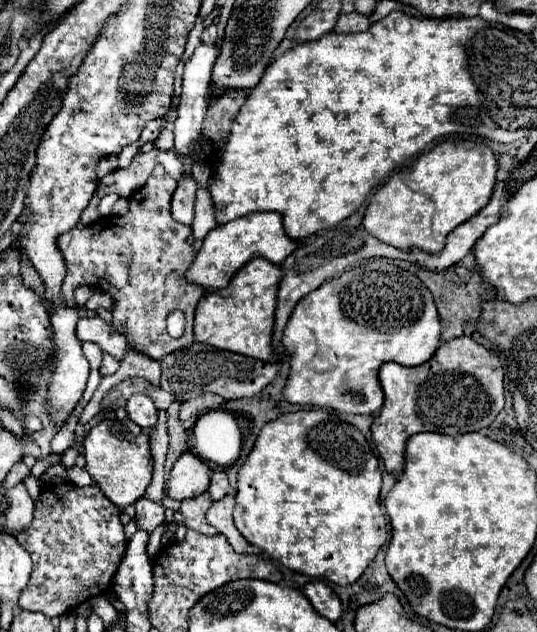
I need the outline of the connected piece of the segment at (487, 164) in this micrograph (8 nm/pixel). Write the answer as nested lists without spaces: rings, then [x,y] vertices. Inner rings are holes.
[[[465,138],[440,142],[377,189],[362,224],[372,236],[390,246],[404,250],[420,248],[436,254],[456,226],[478,214],[490,202],[496,172],[498,156],[486,142]]]

